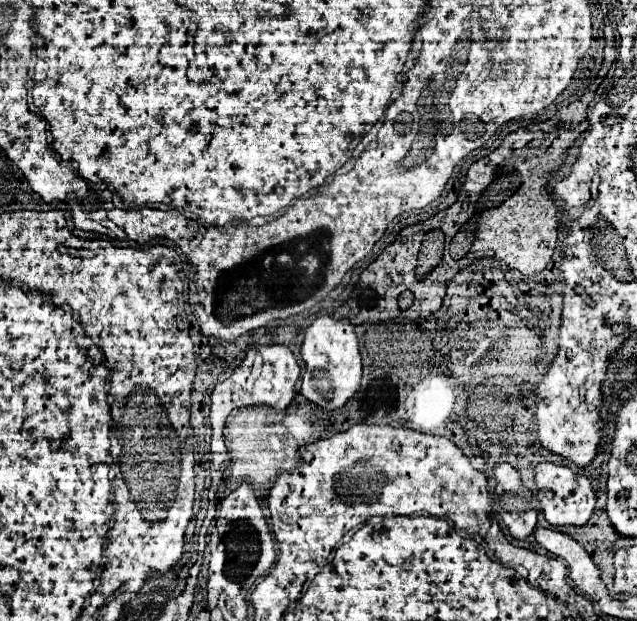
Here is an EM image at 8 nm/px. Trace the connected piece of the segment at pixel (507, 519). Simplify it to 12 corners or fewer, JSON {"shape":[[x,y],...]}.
{"shape":[[502,513],[510,535],[524,541],[538,521],[538,513]]}

